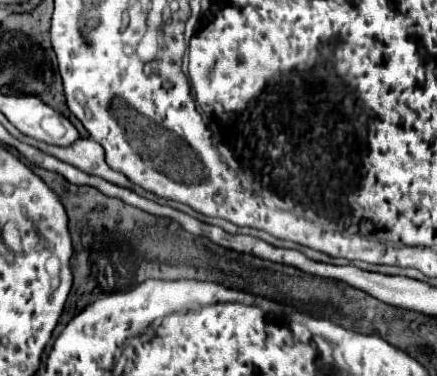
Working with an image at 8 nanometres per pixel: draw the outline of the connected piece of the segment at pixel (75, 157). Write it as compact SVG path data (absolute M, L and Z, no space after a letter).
M80 137L80 139L76 139L72 145L66 145L66 147L42 143L40 149L46 151L46 153L50 153L52 157L58 157L60 161L66 161L66 163L70 163L70 161L76 161L76 163L78 163L78 161L84 161L84 163L80 163L80 169L82 169L84 173L104 177L104 179L110 181L110 183L116 183L116 185L122 185L122 187L130 187L132 191L140 193L140 195L146 197L146 199L160 201L154 193L148 193L148 191L144 191L142 187L138 187L138 185L134 185L132 181L128 181L128 177L126 177L124 173L110 169L110 167L106 165L106 161L104 161L104 149L102 149L94 139L90 139L90 137Z

